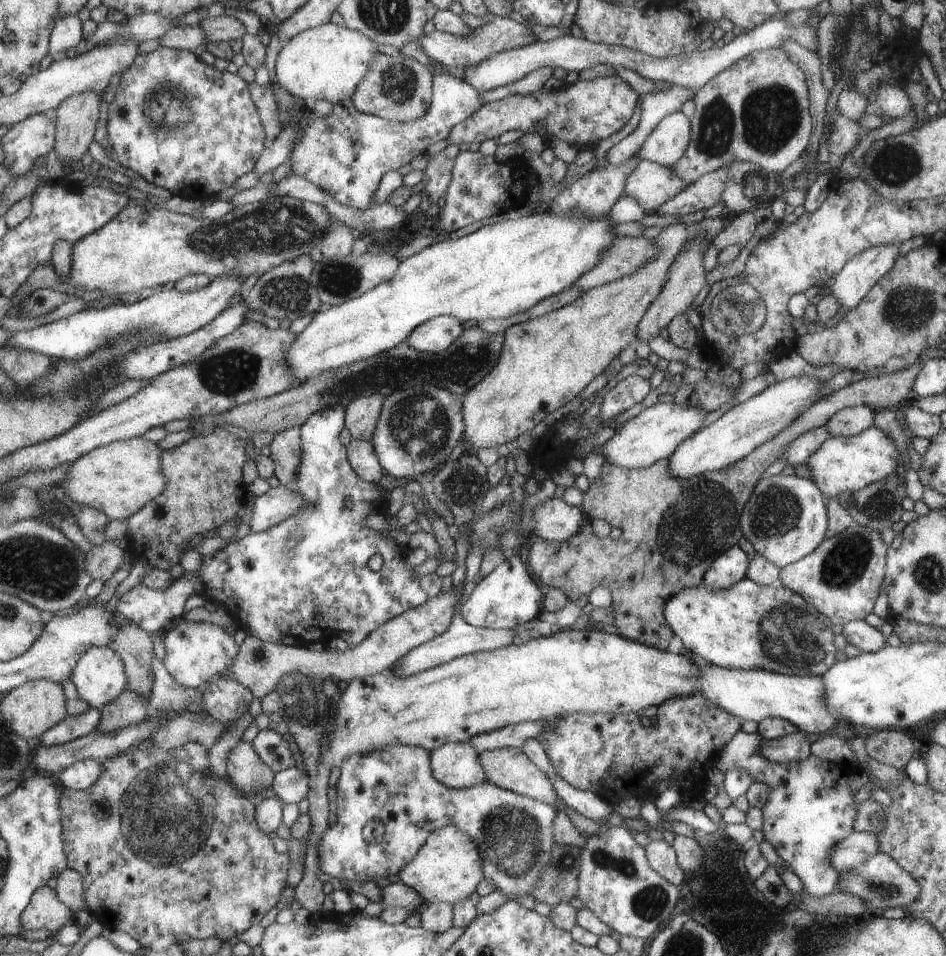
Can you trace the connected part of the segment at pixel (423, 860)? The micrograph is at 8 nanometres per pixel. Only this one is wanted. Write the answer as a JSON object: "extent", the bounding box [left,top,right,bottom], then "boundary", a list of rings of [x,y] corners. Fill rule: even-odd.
{"extent":[397,825,482,905],"boundary":[[[445,825],[427,837],[411,862],[399,870],[397,878],[399,883],[415,890],[425,902],[453,905],[467,899],[475,890],[475,884],[481,880],[481,866],[482,856],[473,840],[457,826]]]}

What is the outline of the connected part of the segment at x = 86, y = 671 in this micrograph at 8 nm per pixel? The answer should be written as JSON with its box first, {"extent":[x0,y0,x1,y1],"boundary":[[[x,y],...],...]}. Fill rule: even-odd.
{"extent":[71,647,128,709],"boundary":[[[111,647],[89,648],[79,664],[75,667],[75,672],[71,678],[79,690],[79,696],[87,700],[91,707],[100,709],[106,704],[115,702],[125,689],[128,688],[128,676],[123,659]]]}

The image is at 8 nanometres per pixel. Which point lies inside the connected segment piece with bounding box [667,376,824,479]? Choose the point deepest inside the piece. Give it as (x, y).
(742, 428)

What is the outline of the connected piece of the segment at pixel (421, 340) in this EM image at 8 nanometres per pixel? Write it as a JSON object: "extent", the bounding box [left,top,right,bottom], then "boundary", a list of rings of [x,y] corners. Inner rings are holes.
{"extent":[406,315,463,354],"boundary":[[[439,315],[422,322],[406,340],[413,350],[437,354],[444,351],[461,332],[463,328],[457,318]]]}

